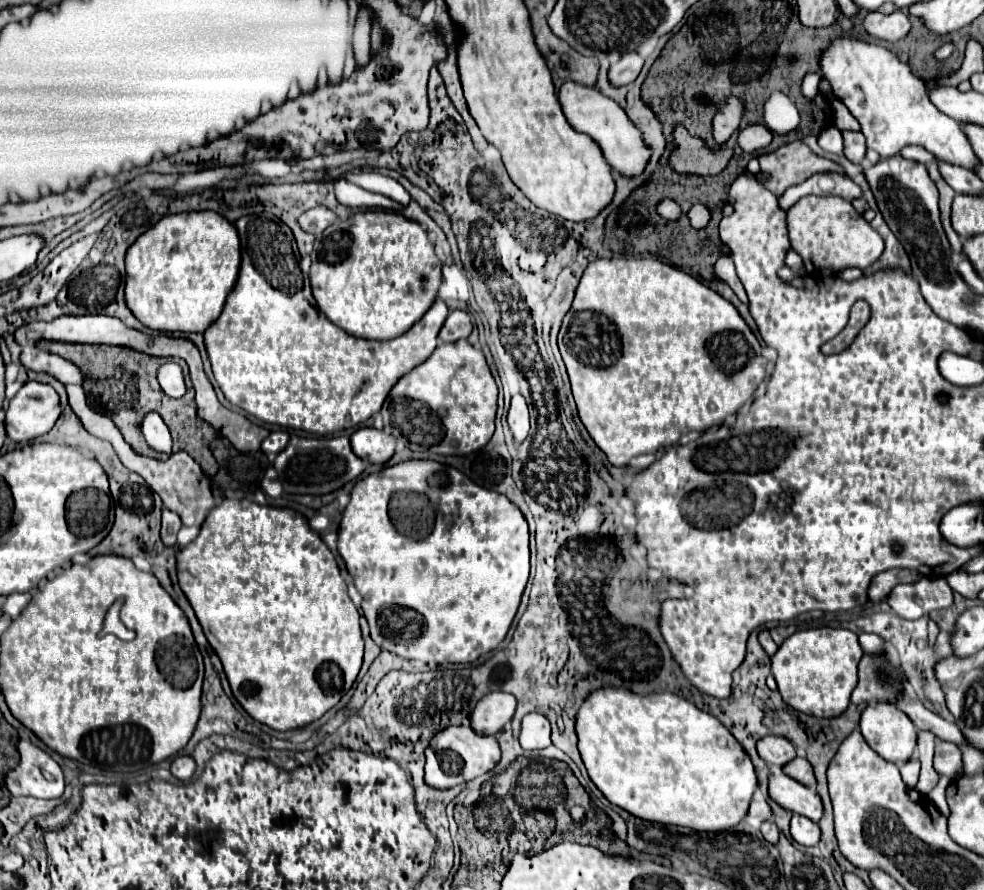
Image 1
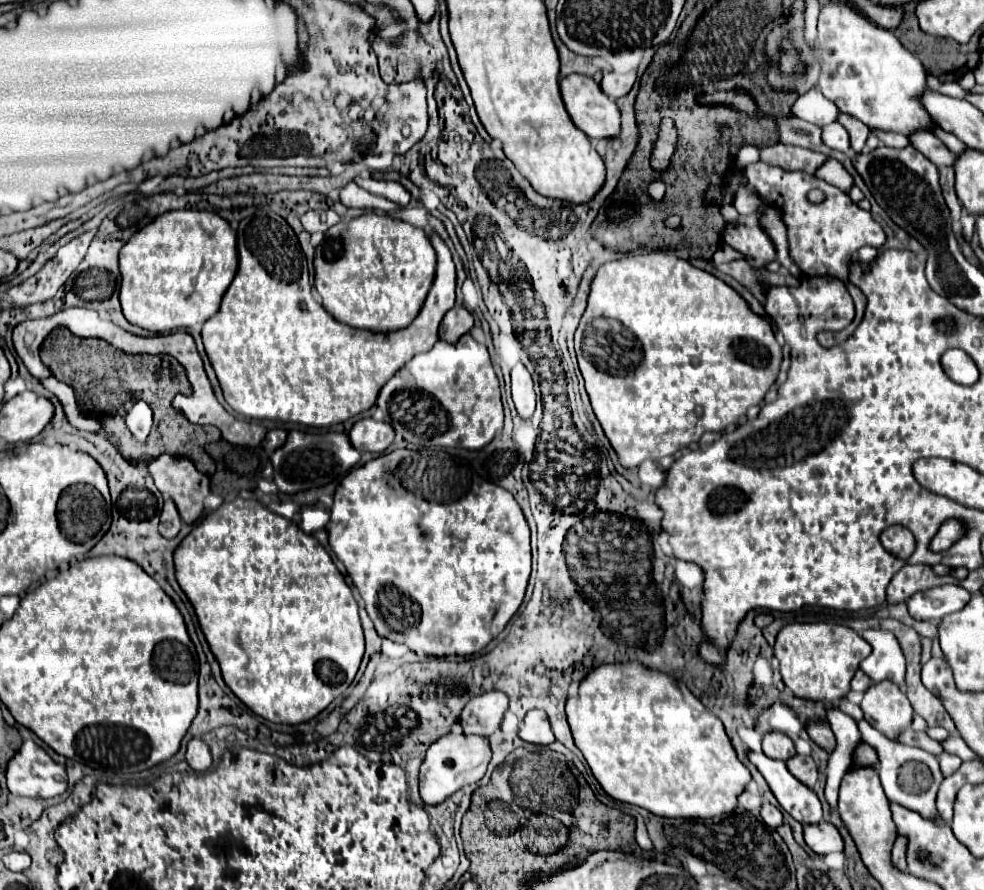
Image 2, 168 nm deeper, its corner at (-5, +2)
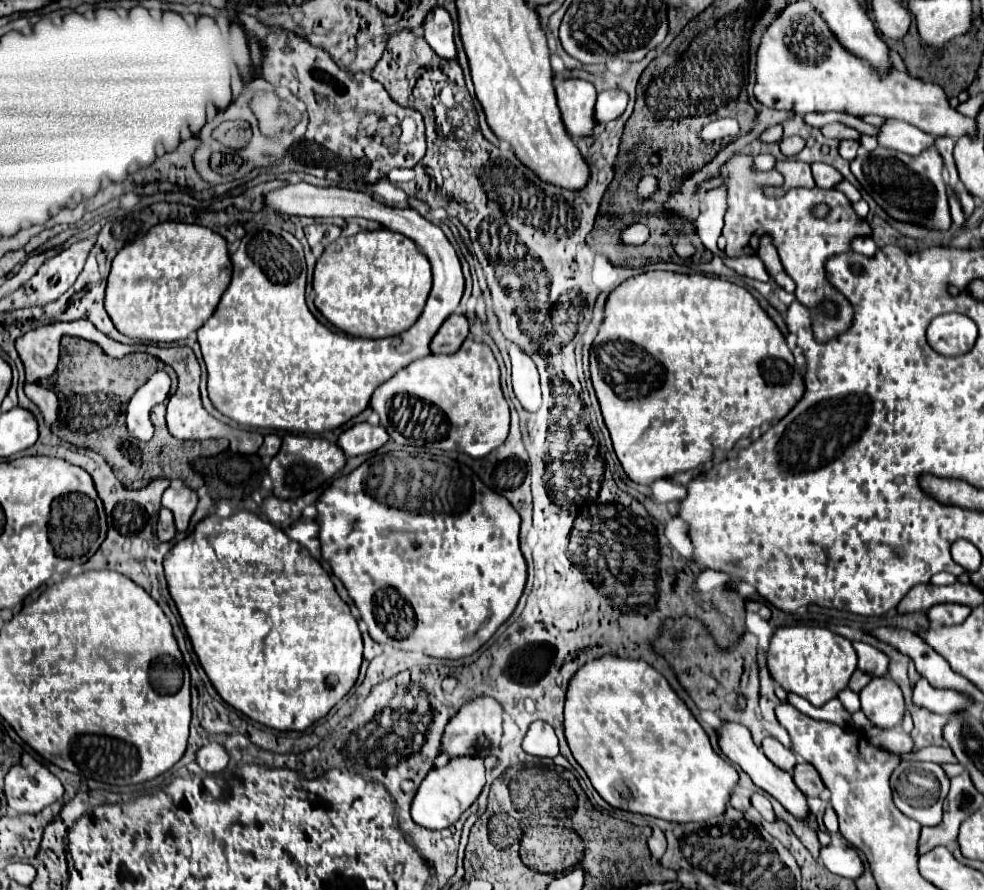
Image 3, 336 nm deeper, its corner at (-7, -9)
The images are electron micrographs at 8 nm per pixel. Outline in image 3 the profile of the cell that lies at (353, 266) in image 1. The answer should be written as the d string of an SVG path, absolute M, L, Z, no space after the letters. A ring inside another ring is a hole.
M389 229L339 237L317 259L315 307L343 333L367 339L393 337L409 329L423 313L431 289L429 259L401 233Z

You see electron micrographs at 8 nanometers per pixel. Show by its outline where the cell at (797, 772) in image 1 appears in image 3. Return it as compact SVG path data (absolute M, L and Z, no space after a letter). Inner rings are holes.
M797 763L793 769L793 781L799 785L799 789L807 795L807 797L819 797L819 793L823 791L823 781L817 773L817 769L809 763Z

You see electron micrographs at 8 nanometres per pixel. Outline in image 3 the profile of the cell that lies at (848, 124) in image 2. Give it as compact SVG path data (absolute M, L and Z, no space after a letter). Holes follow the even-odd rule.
M831 123L821 127L821 133L825 137L835 137L835 139L853 139L853 141L861 141L861 133L843 125L843 123Z

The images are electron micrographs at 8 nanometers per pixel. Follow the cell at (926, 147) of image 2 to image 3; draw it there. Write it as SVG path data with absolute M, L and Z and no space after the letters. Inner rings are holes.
M887 119L887 123L881 127L877 141L893 151L901 151L907 155L921 155L925 149L933 145L935 139L909 123Z

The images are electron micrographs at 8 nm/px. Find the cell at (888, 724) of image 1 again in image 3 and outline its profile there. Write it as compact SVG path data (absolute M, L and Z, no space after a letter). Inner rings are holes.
M875 677L859 693L861 711L879 729L899 727L905 715L903 693L889 677Z

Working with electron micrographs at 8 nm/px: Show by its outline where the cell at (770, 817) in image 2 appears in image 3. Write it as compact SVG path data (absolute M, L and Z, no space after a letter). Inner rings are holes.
M755 793L755 795L751 797L751 803L753 803L753 807L761 813L761 819L765 819L765 821L775 821L775 819L777 819L775 813L773 813L773 807L771 807L771 803L769 803L769 799L767 799L765 795Z

